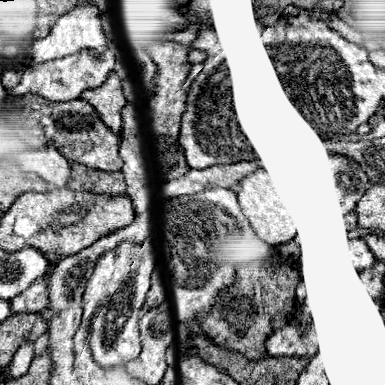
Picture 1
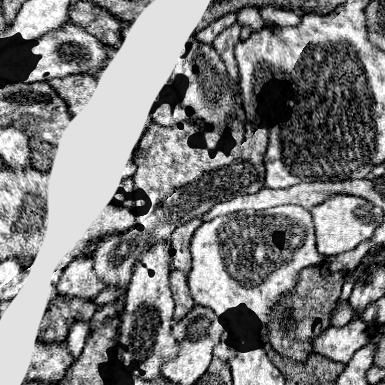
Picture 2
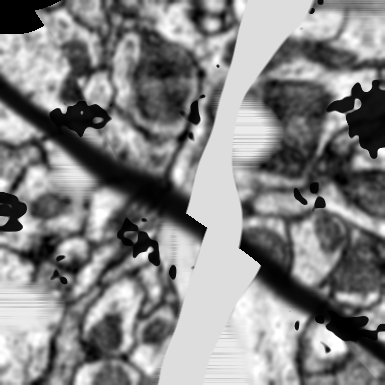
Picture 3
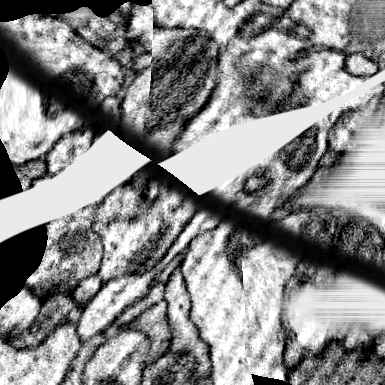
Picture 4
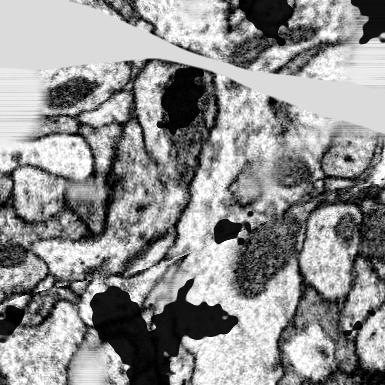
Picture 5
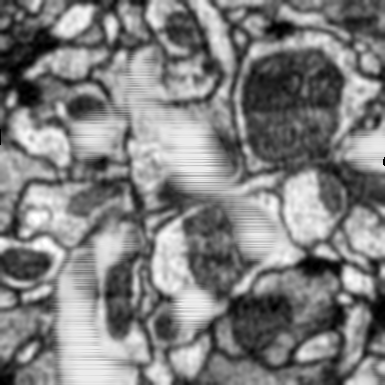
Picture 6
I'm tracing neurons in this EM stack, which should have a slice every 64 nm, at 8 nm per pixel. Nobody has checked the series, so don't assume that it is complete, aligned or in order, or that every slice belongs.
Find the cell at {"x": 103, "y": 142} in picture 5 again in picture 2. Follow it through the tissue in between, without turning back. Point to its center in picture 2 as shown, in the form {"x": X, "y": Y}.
{"x": 78, "y": 91}

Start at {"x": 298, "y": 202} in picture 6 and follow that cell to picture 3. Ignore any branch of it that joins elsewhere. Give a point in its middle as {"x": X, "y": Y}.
{"x": 317, "y": 245}

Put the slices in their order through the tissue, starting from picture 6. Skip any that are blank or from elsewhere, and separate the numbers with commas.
6, 1, 2, 3, 4, 5

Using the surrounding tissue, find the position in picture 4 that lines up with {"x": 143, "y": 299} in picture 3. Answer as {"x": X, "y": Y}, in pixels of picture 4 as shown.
{"x": 153, "y": 340}

